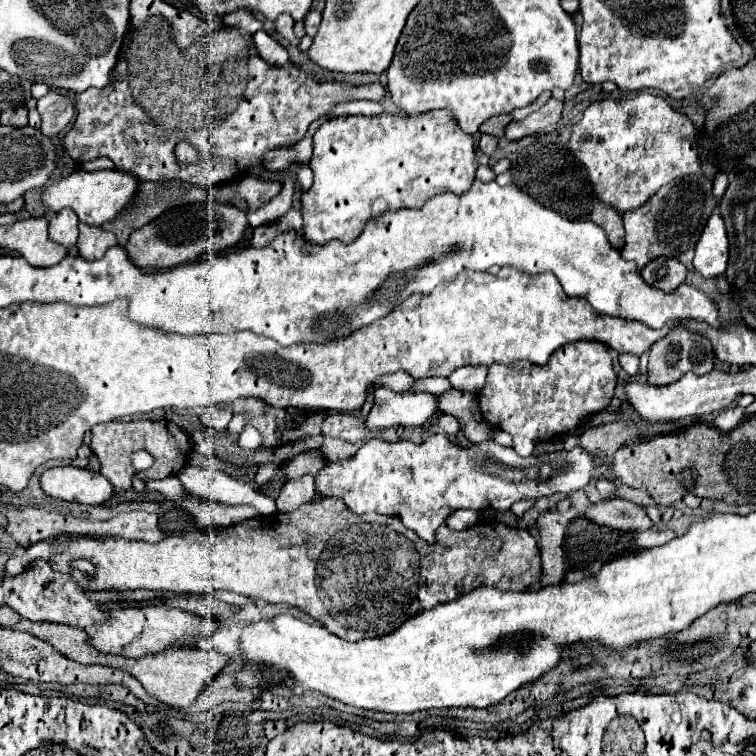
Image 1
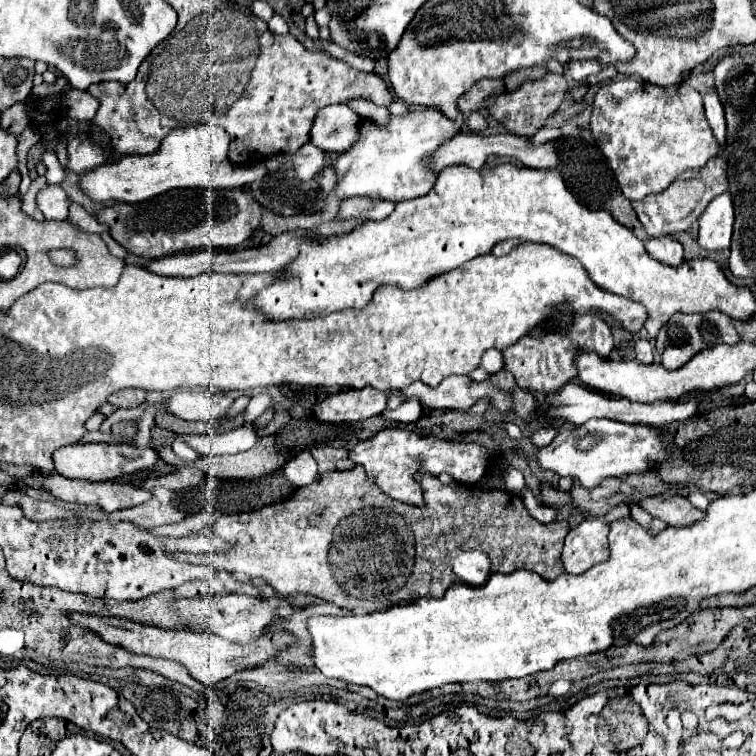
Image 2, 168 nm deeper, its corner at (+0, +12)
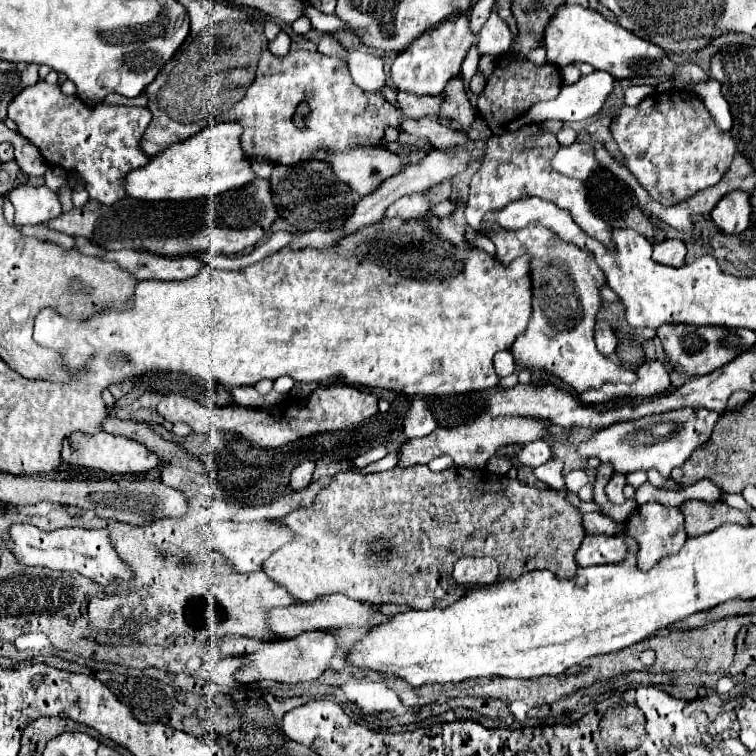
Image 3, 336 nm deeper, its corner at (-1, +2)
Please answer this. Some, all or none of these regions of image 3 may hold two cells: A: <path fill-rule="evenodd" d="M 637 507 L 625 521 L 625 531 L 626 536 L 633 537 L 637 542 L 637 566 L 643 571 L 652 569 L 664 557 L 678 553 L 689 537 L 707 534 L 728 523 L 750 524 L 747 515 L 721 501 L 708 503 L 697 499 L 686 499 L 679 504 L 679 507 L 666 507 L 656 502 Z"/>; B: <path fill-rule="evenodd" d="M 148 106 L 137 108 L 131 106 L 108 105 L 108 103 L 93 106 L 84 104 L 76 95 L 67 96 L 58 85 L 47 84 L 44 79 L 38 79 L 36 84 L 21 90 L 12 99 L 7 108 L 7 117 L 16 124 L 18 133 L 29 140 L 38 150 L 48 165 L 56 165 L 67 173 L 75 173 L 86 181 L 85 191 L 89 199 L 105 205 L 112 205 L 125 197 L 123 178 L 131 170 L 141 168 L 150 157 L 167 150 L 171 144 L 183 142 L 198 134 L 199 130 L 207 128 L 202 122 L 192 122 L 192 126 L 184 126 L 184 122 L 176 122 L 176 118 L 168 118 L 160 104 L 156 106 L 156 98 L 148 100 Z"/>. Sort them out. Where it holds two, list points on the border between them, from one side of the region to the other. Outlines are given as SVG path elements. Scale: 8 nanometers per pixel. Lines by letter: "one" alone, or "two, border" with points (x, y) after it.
A: two, border (679, 507), (678, 511), (684, 520), (684, 530), (689, 536)
B: two, border (146, 107), (151, 117), (147, 128), (139, 139), (138, 146), (149, 157)

